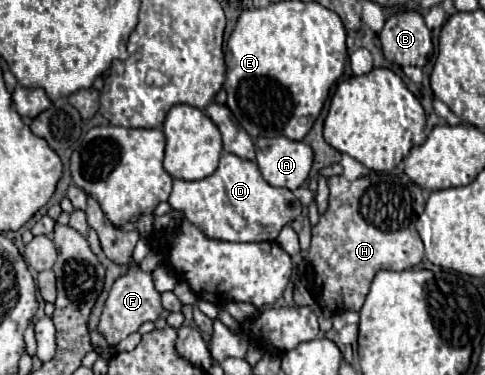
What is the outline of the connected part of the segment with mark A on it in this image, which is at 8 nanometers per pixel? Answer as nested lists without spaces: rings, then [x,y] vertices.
[[[284,136],[258,138],[256,162],[270,186],[296,190],[310,174],[314,150],[306,142],[296,142]]]

